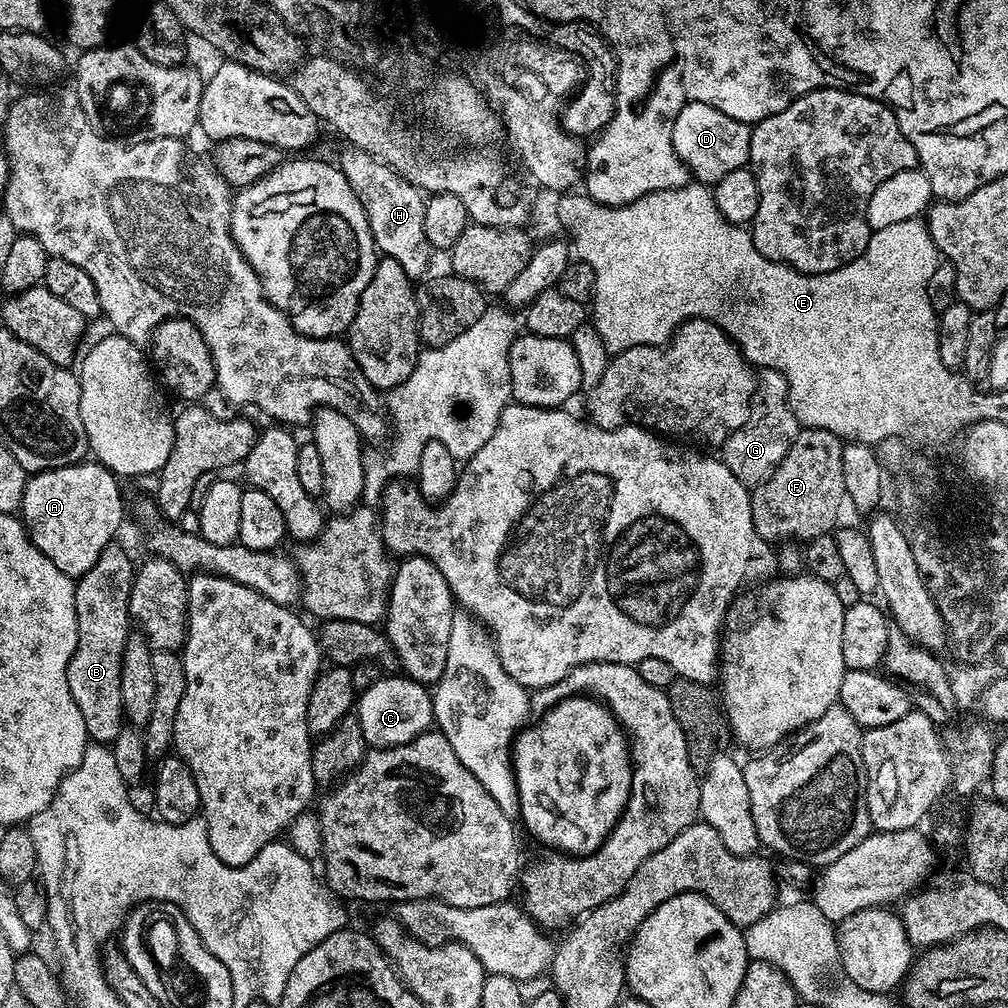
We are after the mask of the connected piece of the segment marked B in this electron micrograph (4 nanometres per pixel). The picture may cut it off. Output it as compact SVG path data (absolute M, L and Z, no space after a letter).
M113 542L98 554L98 562L75 581L78 642L68 663L70 694L74 694L78 710L82 710L89 741L105 746L118 738L126 720L122 706L122 654L130 635L128 603L136 570L127 550L120 542Z

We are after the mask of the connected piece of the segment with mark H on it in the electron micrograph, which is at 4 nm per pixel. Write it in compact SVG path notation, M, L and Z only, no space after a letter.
M345 147L338 159L340 173L350 182L350 190L368 215L368 225L381 257L398 262L409 278L417 278L428 268L434 250L428 245L424 225L425 193L404 176L398 175L389 164L361 148Z

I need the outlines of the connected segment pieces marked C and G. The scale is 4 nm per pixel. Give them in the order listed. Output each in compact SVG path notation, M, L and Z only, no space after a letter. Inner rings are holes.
M384 674L384 677L373 679L367 688L359 693L354 705L354 715L362 726L364 741L372 748L393 748L399 744L408 744L433 727L432 692L417 680L411 680L406 675Z
M762 368L758 372L758 403L753 407L747 422L734 430L722 446L725 466L749 490L764 484L774 474L774 470L786 458L790 446L802 425L788 405L788 383L778 370Z

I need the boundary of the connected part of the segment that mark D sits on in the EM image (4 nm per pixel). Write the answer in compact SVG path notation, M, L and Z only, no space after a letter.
M702 102L687 103L674 120L672 149L676 151L677 161L692 171L693 181L714 186L726 178L726 174L748 164L751 137L752 128L749 125L730 118L722 110L714 110L714 106L706 106Z

